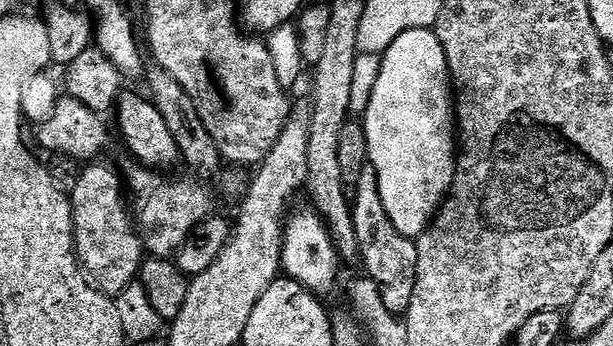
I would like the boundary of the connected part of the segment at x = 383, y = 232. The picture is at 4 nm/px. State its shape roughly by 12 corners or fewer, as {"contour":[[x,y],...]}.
{"contour":[[364,166],[351,199],[367,277],[388,313],[414,296],[418,248],[394,226]]}

